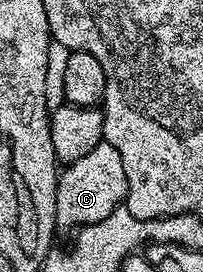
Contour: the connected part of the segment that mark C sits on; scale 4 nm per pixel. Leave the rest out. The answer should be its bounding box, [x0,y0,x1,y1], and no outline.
[55,143,127,230]

